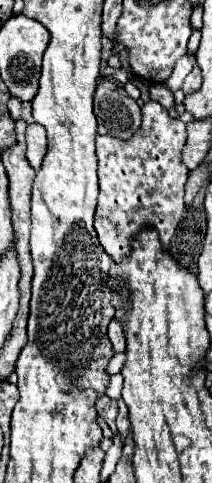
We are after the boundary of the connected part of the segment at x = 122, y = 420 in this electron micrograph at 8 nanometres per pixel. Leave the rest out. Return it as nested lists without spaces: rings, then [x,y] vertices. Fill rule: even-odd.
[[[118,399],[118,409],[120,409],[120,413],[118,413],[116,425],[118,425],[118,431],[120,431],[120,435],[122,435],[122,441],[124,441],[124,439],[126,439],[126,435],[128,435],[130,423],[128,423],[128,409],[126,409],[126,403],[124,403],[122,399]]]

